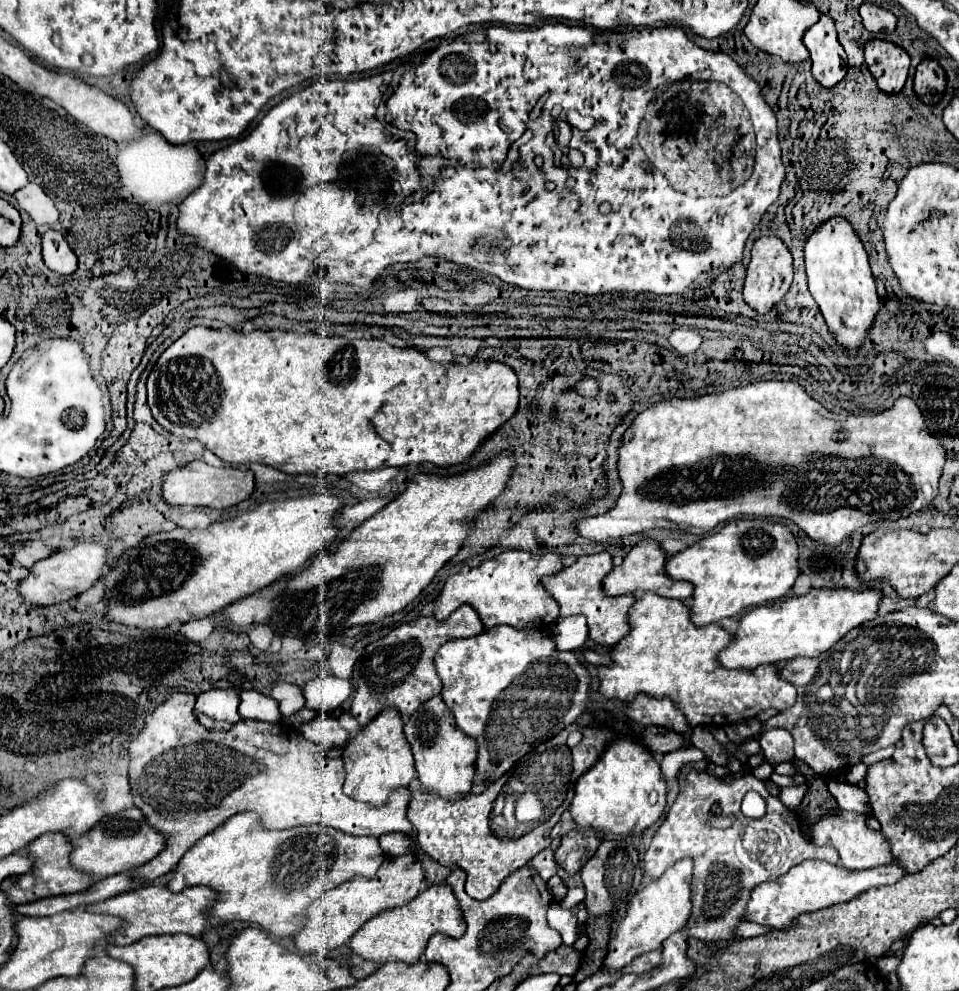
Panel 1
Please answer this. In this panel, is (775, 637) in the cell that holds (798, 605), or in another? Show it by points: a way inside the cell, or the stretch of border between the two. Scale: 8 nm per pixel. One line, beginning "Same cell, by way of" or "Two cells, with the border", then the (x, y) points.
Same cell, by way of (789, 621)

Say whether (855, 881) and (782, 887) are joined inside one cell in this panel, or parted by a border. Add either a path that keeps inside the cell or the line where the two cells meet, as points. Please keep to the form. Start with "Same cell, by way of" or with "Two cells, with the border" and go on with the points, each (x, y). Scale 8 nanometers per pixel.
Same cell, by way of (818, 887)

